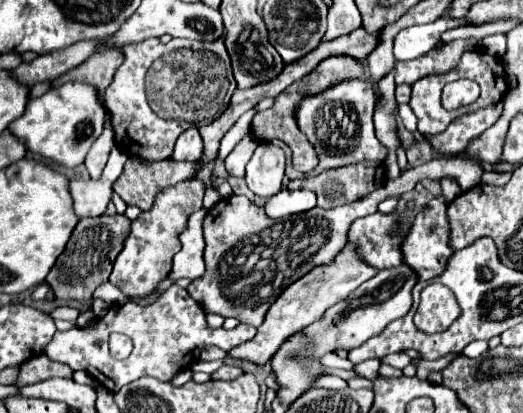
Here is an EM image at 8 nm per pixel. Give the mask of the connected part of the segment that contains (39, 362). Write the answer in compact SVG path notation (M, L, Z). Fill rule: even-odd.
M37 355L21 365L17 387L23 387L27 383L37 383L41 379L51 379L51 377L73 377L73 371L69 369L69 365L61 365L49 361L49 357L45 355Z

